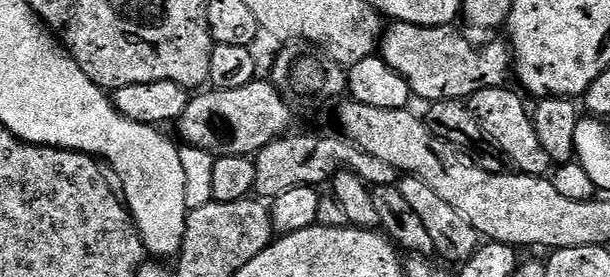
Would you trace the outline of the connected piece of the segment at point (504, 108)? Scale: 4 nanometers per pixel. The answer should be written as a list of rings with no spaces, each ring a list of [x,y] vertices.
[[[504,87],[477,91],[469,99],[471,114],[477,119],[484,138],[497,143],[497,147],[501,147],[501,151],[509,155],[518,172],[528,173],[530,177],[547,177],[552,172],[553,163],[549,159],[549,154],[541,147],[537,131],[531,122],[529,105],[527,109],[526,103],[522,101],[524,98],[512,89]]]

